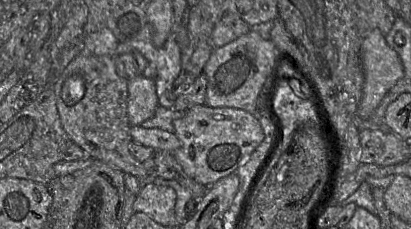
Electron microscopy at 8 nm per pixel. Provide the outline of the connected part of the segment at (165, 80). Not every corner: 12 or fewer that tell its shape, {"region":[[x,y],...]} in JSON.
{"region":[[148,23],[114,56],[140,52],[157,70],[158,104],[173,108],[173,83],[181,71],[181,47],[172,33],[156,47]]}

